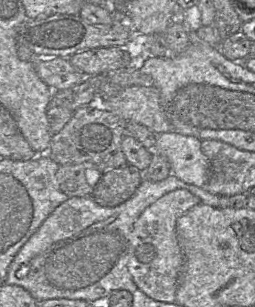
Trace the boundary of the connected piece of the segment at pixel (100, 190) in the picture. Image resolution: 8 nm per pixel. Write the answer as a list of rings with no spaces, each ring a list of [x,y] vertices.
[[[125,165],[102,172],[91,198],[102,207],[115,207],[128,200],[144,179],[134,166]]]

